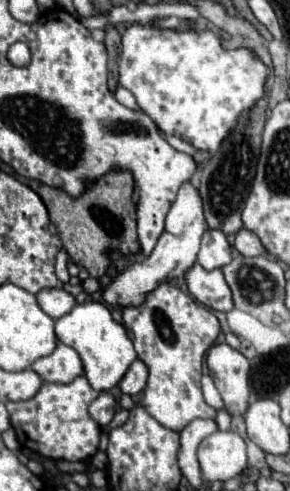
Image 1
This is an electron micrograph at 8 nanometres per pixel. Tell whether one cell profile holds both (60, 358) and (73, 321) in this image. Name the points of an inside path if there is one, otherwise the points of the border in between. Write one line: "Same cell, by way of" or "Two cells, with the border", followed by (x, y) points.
Two cells, with the border (59, 341), (78, 352), (78, 356), (80, 356), (83, 364), (83, 375)

